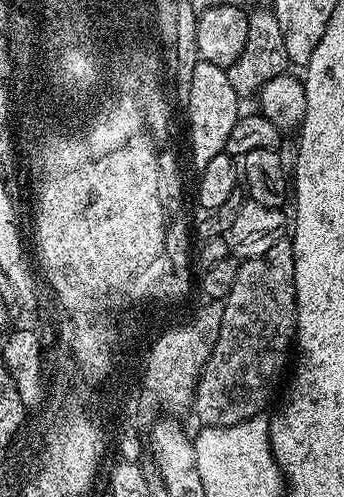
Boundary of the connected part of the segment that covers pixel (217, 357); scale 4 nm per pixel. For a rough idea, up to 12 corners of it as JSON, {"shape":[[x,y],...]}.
{"shape":[[294,246],[243,259],[198,424],[265,413],[296,340]]}

